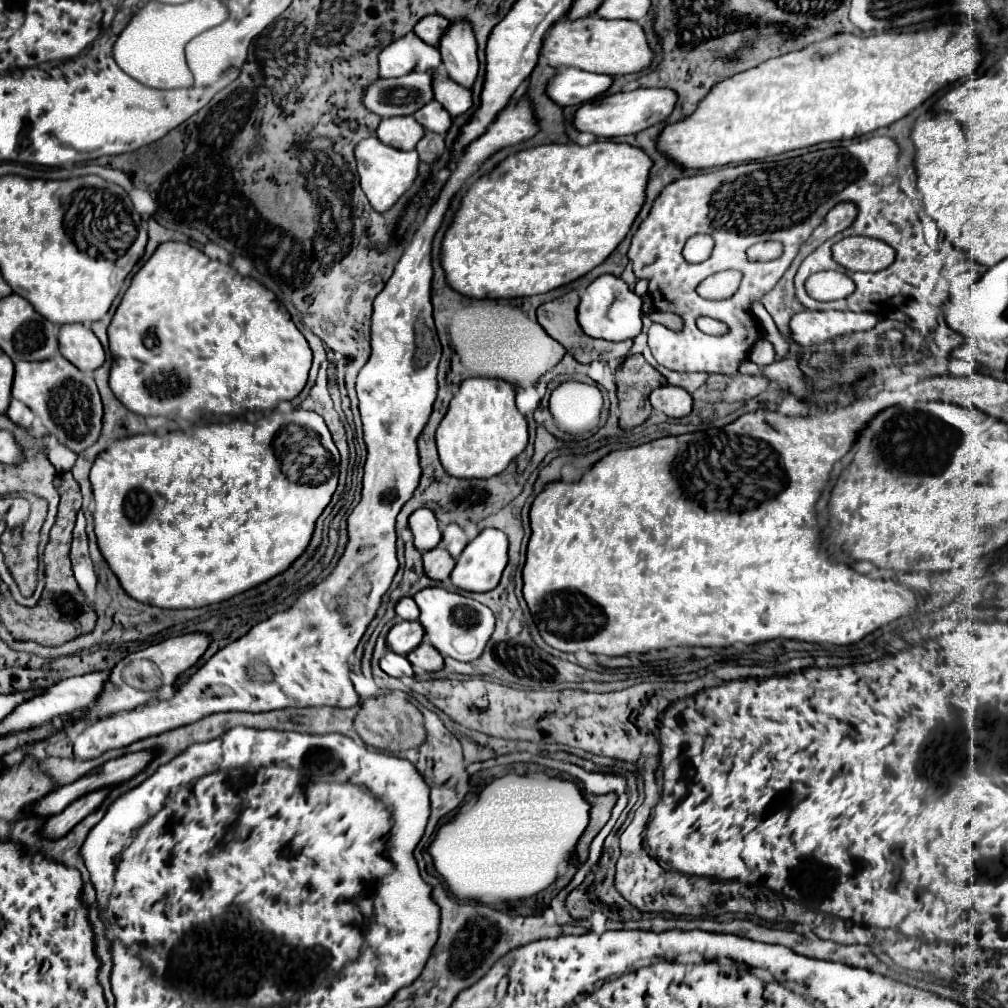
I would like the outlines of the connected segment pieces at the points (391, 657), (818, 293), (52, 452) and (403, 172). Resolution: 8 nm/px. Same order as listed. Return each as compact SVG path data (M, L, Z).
M388 650L388 652L382 656L382 660L380 660L380 668L382 668L388 676L394 676L394 678L414 676L408 658L406 658L406 656L400 656L400 654L394 654L392 650Z
M816 272L806 280L812 298L846 298L855 290L854 282L842 272Z
M50 440L50 444L46 446L44 452L46 452L46 458L50 460L50 464L56 468L56 472L66 472L76 462L74 450L70 450L68 446L62 446L60 442L54 442L54 440Z
M370 136L358 142L358 146L354 148L354 156L356 156L356 166L358 166L360 186L364 194L368 196L370 204L374 206L374 210L378 212L386 212L412 186L418 174L418 154L414 150L402 152L402 150L390 148L382 144L376 136Z

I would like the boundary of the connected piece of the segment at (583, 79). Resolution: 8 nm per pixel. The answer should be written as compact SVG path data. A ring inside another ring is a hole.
M566 68L554 74L550 86L546 86L546 94L550 94L550 100L554 100L558 106L578 106L604 94L610 84L610 76L582 72L578 68Z

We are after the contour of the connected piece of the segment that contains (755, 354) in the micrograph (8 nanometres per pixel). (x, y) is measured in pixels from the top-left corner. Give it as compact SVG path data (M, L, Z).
M761 336L749 352L749 359L759 366L767 366L775 361L775 350L772 343Z

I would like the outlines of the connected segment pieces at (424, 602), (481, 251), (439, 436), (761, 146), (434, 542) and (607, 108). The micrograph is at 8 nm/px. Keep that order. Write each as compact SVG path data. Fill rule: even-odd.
M438 586L420 590L418 594L414 594L414 600L420 608L418 622L422 624L426 638L442 656L450 656L460 662L472 662L474 658L478 658L478 654L482 654L486 642L490 640L490 634L494 632L494 614L490 608Z
M596 140L588 146L578 146L578 144L544 144L528 150L520 150L508 158L504 158L494 170L478 178L470 190L462 196L460 208L454 212L454 218L444 234L442 246L440 246L440 266L446 274L446 282L450 282L452 290L458 294L464 294L468 298L524 298L524 296L536 296L536 294L546 294L558 286L564 286L580 276L584 276L588 270L596 268L600 262L604 262L612 250L624 240L628 234L634 218L638 216L642 204L644 204L644 190L648 182L648 172L650 172L650 158L640 150L630 144L618 144L612 140Z
M494 378L464 380L436 430L436 444L444 470L454 478L500 474L528 444L528 422L514 404L514 388Z
M938 24L918 32L880 32L870 36L834 34L802 50L770 58L756 68L734 74L710 88L698 110L682 122L668 124L656 138L656 148L682 168L704 170L724 164L744 164L778 156L818 142L848 140L890 126L924 104L938 90L972 74L982 60L982 48L972 24Z
M418 508L410 516L410 530L414 534L414 546L422 554L436 548L440 542L438 522L436 522L436 516L430 508Z
M636 88L632 92L618 92L582 104L574 114L574 128L578 132L590 132L594 136L604 136L604 138L636 134L652 124L666 120L674 104L676 104L676 94L668 88Z

